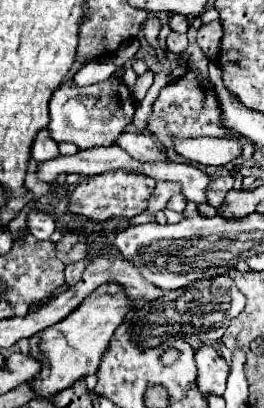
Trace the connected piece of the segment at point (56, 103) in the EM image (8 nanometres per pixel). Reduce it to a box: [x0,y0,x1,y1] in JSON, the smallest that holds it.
[47,78,135,150]

